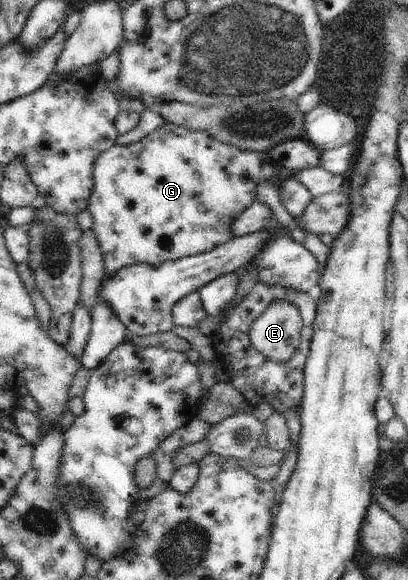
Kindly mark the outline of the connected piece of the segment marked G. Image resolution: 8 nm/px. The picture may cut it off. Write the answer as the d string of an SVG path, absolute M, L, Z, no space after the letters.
M166 122L162 127L154 130L144 139L129 146L114 144L110 149L103 151L94 160L93 165L93 188L88 208L91 211L94 222L91 230L94 230L101 252L104 256L105 277L116 273L122 267L135 266L138 264L150 264L158 266L168 260L177 260L188 256L212 251L215 247L229 242L235 237L233 223L246 211L256 199L256 186L261 180L261 169L264 161L268 161L268 152L251 152L216 141L206 131L190 131L188 128Z

